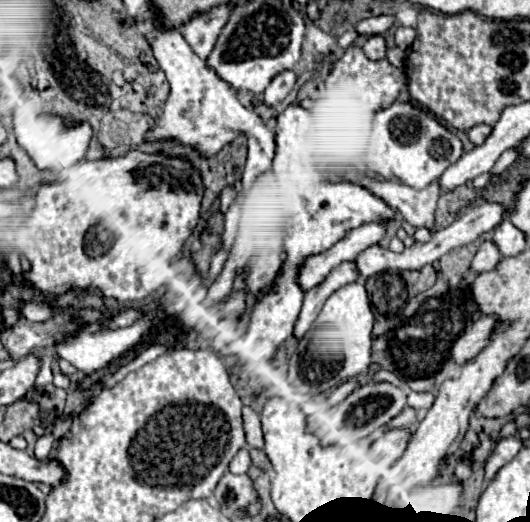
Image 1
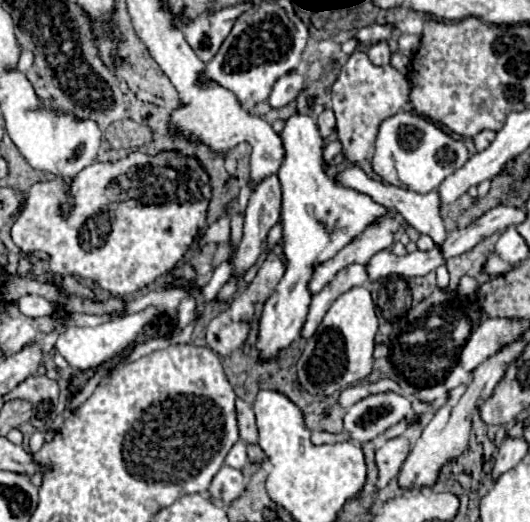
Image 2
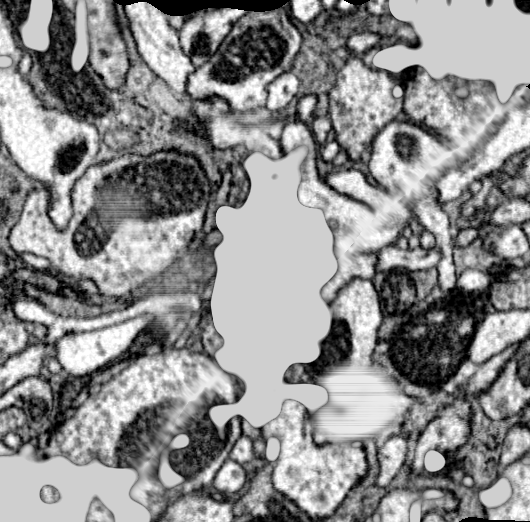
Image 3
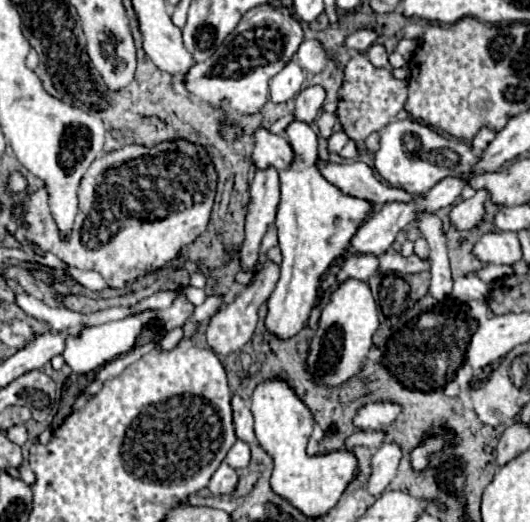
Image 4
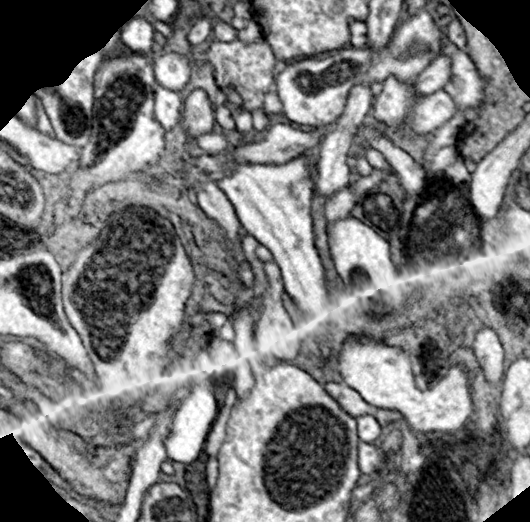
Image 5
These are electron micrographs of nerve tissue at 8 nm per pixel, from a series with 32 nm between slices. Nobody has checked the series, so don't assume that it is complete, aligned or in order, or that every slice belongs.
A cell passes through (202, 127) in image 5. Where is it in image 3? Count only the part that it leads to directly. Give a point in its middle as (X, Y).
(307, 106)

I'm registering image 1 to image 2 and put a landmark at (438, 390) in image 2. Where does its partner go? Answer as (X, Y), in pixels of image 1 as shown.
(433, 384)

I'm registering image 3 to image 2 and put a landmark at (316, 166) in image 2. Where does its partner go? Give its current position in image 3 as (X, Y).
(312, 171)

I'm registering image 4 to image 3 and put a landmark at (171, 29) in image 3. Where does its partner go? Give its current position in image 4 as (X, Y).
(175, 24)

